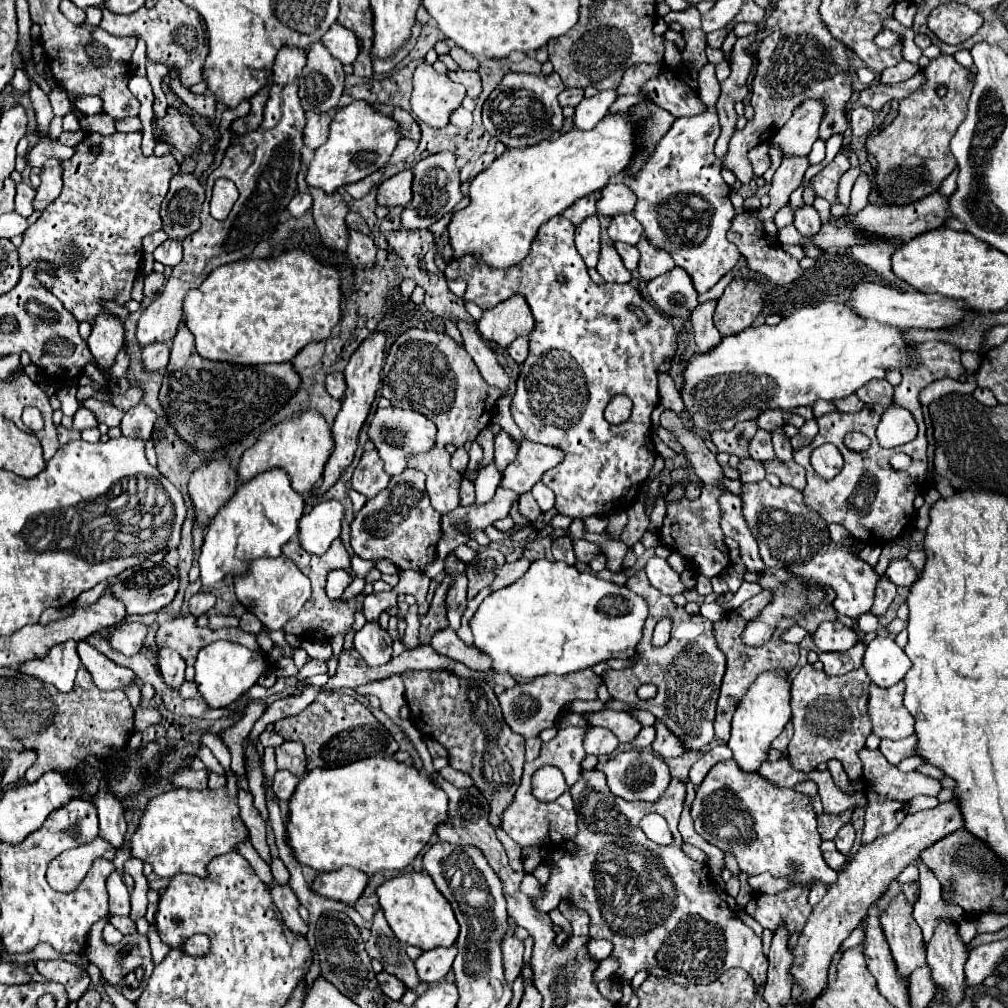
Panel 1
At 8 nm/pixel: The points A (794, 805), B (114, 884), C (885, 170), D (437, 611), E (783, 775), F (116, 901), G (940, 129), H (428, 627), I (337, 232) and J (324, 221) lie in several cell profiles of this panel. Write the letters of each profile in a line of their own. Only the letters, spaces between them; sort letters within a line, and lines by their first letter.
A
B F
C G
D H
E
I J

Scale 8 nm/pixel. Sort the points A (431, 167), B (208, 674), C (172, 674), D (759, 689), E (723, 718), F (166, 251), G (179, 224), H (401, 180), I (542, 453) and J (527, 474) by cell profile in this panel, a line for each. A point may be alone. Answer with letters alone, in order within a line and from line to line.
A
B
C
D
E
F
G
H
I J

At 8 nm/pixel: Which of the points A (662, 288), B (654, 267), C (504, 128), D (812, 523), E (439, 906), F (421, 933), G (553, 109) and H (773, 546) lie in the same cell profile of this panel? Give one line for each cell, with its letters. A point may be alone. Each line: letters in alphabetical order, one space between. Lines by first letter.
A
B
C G
D H
E F

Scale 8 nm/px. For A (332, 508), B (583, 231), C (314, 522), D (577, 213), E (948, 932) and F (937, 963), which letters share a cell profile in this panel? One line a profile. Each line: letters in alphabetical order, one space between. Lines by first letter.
A C
B
D
E F

